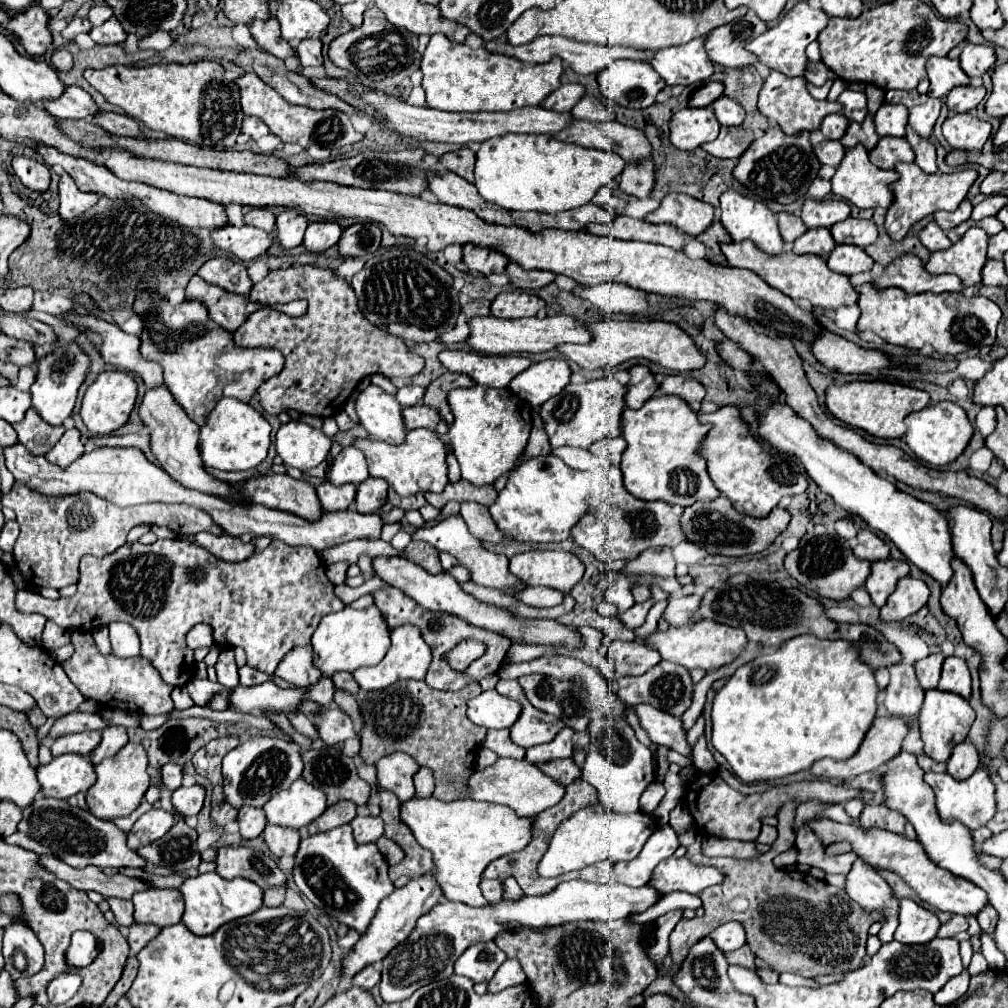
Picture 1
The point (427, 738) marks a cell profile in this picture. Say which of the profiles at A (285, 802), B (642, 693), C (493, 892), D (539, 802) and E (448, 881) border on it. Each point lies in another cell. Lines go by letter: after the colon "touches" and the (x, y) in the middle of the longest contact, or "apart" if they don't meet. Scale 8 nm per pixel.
A: apart
B: apart
C: apart
D: touches (466, 785)
E: touches (447, 801)

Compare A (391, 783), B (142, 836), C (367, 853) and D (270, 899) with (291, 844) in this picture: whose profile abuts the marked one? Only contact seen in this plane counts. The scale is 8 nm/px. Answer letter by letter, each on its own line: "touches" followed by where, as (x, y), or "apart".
A: apart
B: apart
C: touches (298, 847)
D: apart

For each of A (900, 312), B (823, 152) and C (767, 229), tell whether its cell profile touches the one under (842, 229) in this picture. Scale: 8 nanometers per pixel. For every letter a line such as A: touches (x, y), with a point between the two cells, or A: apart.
A: apart
B: apart
C: apart

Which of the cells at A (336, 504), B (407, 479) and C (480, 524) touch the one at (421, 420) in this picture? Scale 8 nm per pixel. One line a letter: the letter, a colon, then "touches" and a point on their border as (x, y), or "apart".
A: apart
B: touches (421, 427)
C: apart

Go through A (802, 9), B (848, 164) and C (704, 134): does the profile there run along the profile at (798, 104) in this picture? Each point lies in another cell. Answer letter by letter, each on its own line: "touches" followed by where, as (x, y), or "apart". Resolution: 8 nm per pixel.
A: touches (786, 75)
B: apart
C: apart

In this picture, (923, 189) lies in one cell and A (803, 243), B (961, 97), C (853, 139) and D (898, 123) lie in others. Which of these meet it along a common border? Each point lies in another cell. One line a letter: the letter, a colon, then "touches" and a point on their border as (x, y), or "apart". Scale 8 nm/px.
A: apart
B: apart
C: apart
D: apart

